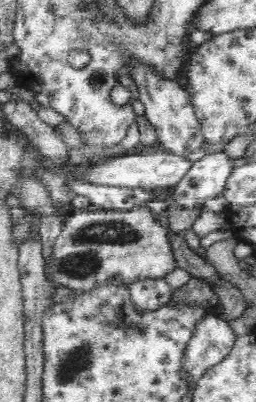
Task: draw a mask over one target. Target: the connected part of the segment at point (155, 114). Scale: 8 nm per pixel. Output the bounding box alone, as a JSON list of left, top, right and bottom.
[131,61,205,157]

